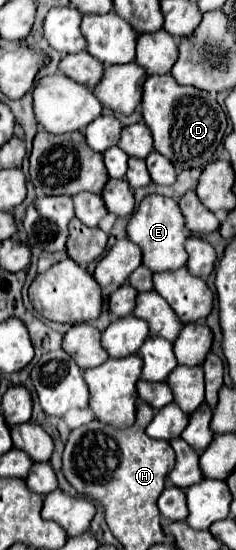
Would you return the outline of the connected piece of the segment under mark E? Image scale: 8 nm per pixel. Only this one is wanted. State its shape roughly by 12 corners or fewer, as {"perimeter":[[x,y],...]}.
{"perimeter":[[145,196],[127,224],[153,272],[187,264],[173,198]]}

